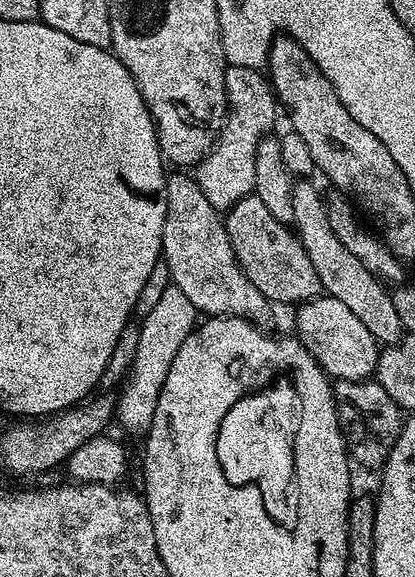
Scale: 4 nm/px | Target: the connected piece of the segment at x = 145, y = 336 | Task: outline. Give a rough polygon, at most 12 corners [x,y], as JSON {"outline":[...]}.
{"outline":[[177,286],[143,317],[117,421],[151,424],[165,375],[197,324]]}

